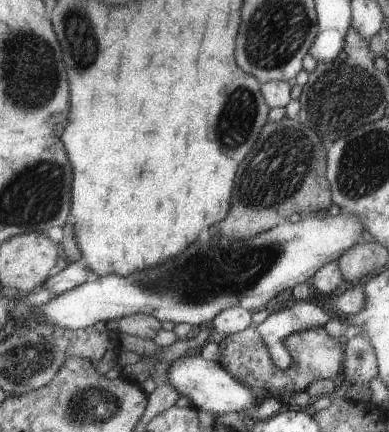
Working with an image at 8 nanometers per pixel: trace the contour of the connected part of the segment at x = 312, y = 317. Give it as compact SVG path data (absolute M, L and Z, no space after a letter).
M308 300L292 301L284 309L269 314L257 324L257 329L261 331L266 346L270 346L274 362L285 370L291 363L291 356L283 344L285 338L295 332L324 326L332 315Z

